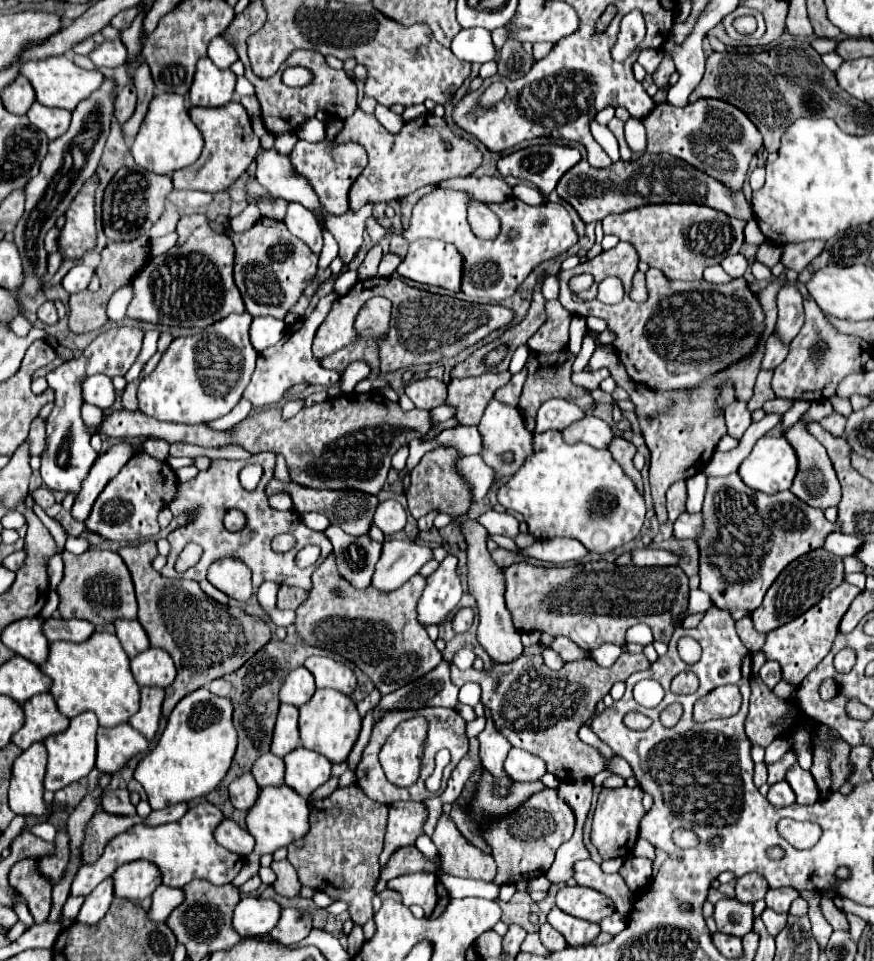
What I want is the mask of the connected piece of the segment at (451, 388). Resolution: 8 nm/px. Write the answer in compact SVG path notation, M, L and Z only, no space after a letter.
M483 373L477 377L451 379L447 385L447 401L445 405L455 407L455 419L459 425L479 425L481 415L493 397L493 393L509 383L511 373Z

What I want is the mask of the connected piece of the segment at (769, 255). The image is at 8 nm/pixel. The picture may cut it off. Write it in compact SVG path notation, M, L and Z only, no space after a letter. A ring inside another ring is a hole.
M761 243L755 255L755 261L763 263L765 267L773 267L775 263L779 263L781 259L781 247L773 245L773 243Z

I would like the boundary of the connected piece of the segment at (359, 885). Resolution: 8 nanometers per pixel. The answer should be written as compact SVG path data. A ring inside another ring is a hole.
M359 785L339 787L325 799L309 797L307 801L311 829L305 837L289 845L287 859L295 867L301 885L347 901L351 921L355 925L365 925L373 917L373 885L379 877L379 855L383 851L389 809L369 799Z

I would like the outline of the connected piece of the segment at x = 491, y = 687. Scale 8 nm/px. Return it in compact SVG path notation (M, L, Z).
M623 653L613 667L605 669L591 657L565 663L559 671L549 669L541 655L523 655L515 663L497 665L493 671L461 671L451 665L451 679L455 685L469 681L479 683L485 695L485 705L493 713L495 727L507 737L513 747L541 757L547 771L559 781L585 781L603 771L603 757L595 747L585 745L577 731L591 721L597 703L611 691L613 683L625 681L635 671L645 671L651 663L643 653Z

